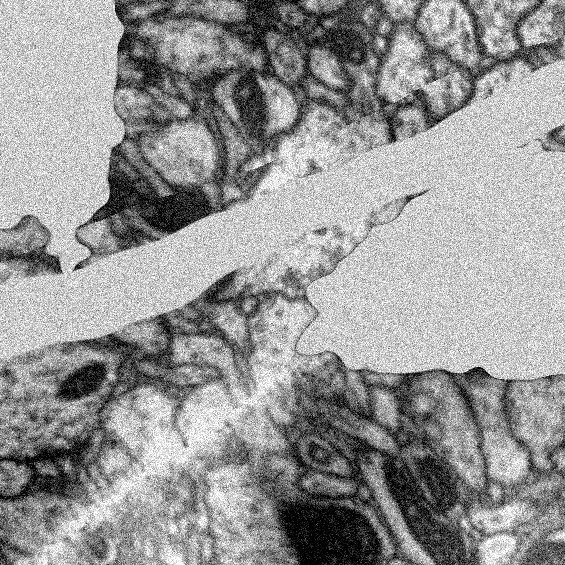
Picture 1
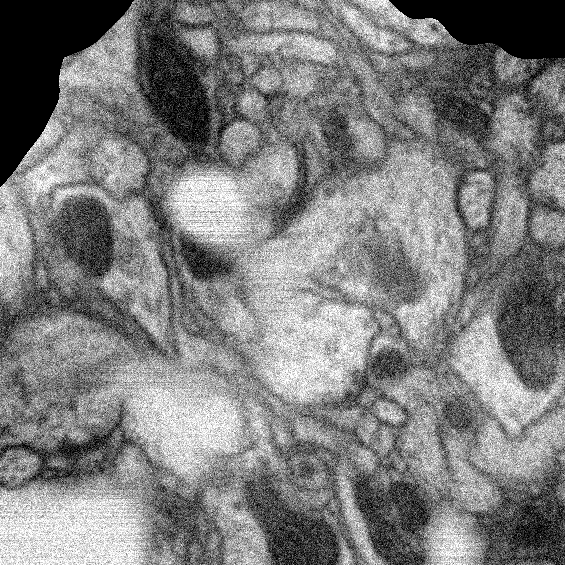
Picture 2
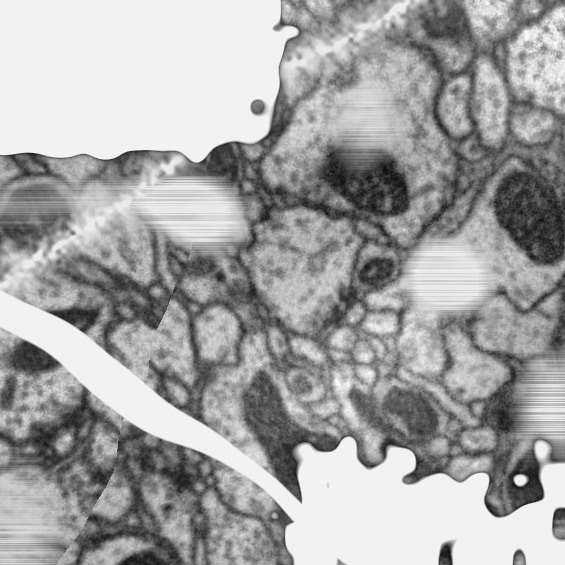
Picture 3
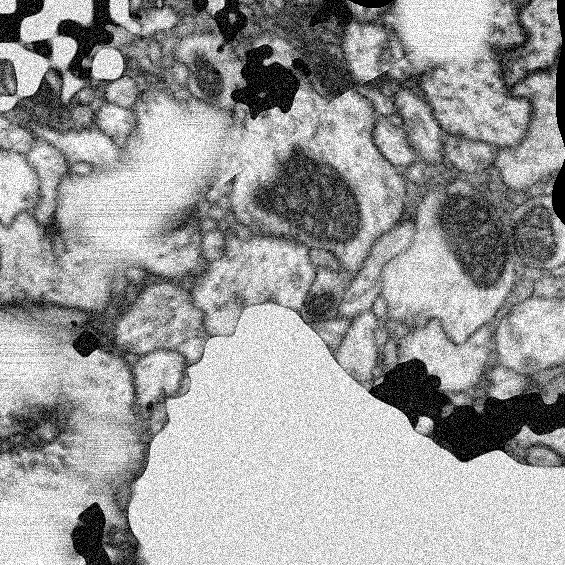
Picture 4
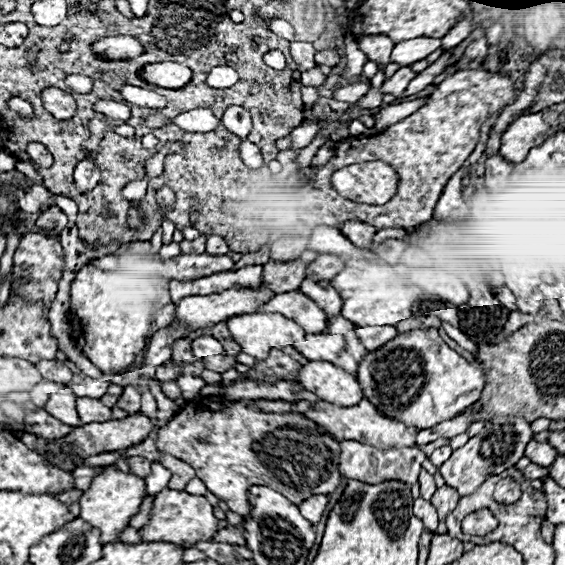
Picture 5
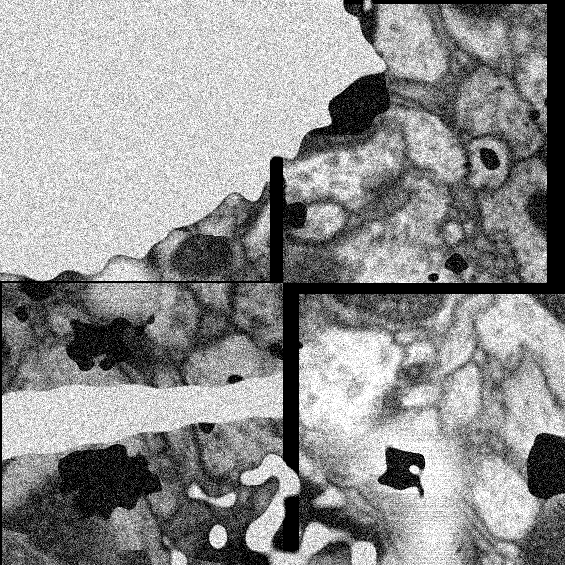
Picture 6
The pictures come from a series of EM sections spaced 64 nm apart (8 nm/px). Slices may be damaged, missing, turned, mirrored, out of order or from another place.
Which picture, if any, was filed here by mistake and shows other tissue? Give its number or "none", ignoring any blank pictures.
5

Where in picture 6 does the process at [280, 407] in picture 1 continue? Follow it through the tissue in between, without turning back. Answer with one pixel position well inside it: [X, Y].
[313, 438]

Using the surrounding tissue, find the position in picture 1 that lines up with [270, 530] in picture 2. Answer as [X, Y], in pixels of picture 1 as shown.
[281, 511]

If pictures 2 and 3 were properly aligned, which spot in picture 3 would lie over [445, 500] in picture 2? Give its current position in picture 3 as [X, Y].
[454, 393]

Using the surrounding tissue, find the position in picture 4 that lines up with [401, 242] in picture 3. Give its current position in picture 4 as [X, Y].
[349, 274]

